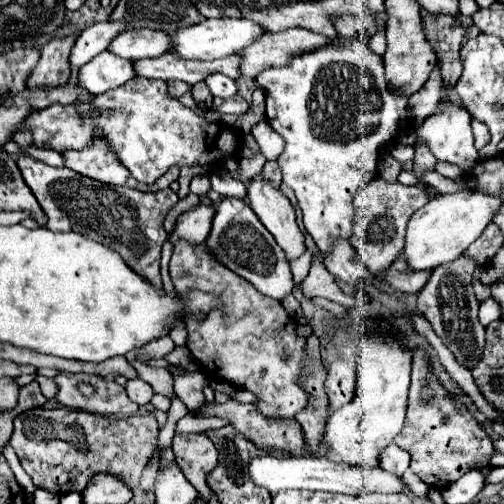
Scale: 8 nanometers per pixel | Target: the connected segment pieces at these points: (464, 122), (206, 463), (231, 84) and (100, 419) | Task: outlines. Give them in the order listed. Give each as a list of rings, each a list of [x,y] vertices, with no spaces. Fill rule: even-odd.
[[[456,107],[456,113],[440,113],[428,117],[416,127],[416,135],[422,137],[438,161],[458,165],[462,171],[470,171],[478,161],[474,137],[470,129],[470,113]]]
[[[176,433],[174,435],[174,457],[186,479],[196,491],[208,501],[210,489],[206,475],[218,465],[218,451],[204,433]]]
[[[220,73],[208,77],[208,79],[206,79],[206,85],[210,87],[210,91],[212,91],[214,97],[232,97],[232,95],[238,93],[236,81],[230,79],[230,77],[224,77],[224,75],[220,75]]]
[[[68,407],[44,409],[44,417],[36,413],[38,411],[26,411],[14,419],[10,445],[34,485],[50,493],[64,495],[82,491],[96,473],[122,475],[124,481],[136,489],[142,469],[158,447],[158,423],[154,415],[120,419]]]

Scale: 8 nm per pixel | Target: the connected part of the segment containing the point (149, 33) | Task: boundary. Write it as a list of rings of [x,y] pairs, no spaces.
[[[132,29],[118,35],[108,51],[124,57],[124,59],[144,59],[144,57],[160,57],[172,51],[172,41],[168,41],[168,33],[154,29]]]

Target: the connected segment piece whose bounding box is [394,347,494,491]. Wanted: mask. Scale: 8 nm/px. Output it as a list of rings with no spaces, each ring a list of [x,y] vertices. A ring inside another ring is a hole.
[[[418,347],[414,351],[414,363],[412,363],[412,385],[408,395],[408,411],[404,429],[396,435],[394,441],[398,447],[406,449],[412,455],[410,469],[428,485],[438,491],[446,489],[454,481],[458,481],[466,471],[479,467],[486,476],[493,468],[488,467],[490,457],[494,455],[492,439],[488,437],[486,429],[474,419],[474,415],[458,403],[458,395],[450,393],[438,377],[432,373],[430,355]],[[426,379],[430,387],[436,391],[436,397],[430,403],[424,403],[420,399],[420,381]]]

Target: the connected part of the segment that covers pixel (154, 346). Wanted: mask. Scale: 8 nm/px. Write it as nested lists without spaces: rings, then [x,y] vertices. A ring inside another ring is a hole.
[[[166,335],[166,337],[162,337],[162,339],[152,341],[152,343],[148,343],[146,347],[142,347],[142,349],[136,353],[136,357],[140,357],[140,359],[164,359],[172,349],[174,349],[174,343],[172,343],[172,339]]]

